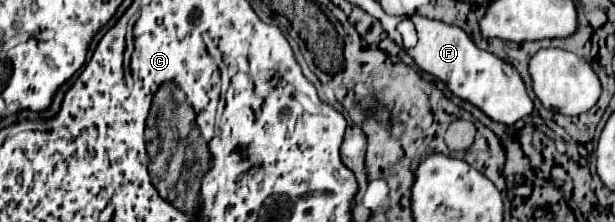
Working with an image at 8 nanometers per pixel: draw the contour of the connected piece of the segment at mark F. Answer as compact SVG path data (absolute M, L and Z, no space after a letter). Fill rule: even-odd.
M413 16L413 22L419 42L413 50L409 50L409 56L423 72L441 78L455 96L471 102L491 120L505 126L511 126L533 112L533 100L529 98L519 72L511 64L493 56L491 52L479 50L467 32L457 26L447 26L423 16Z

